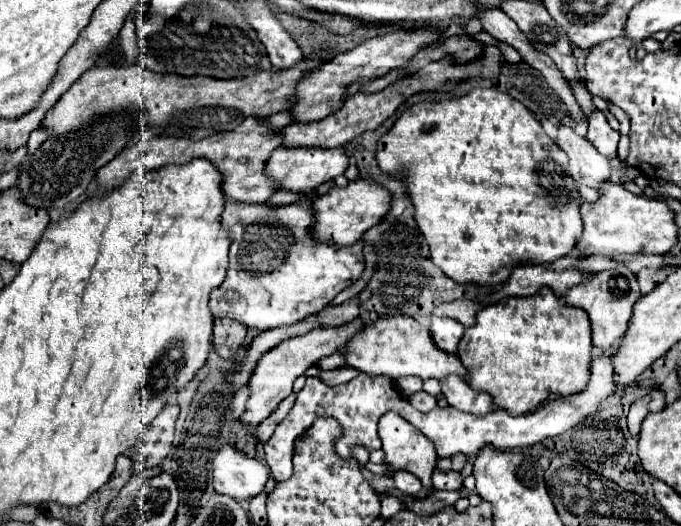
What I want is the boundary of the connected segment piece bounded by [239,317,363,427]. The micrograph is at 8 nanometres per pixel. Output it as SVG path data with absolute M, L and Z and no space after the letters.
M357 317L351 325L319 327L319 329L313 329L313 331L305 333L305 335L285 339L283 343L279 343L277 347L267 351L257 361L257 367L253 369L253 375L251 375L251 379L247 383L249 385L249 399L245 403L245 413L239 417L239 421L243 425L247 425L247 427L257 427L261 421L265 421L277 409L277 405L287 395L291 395L293 381L299 375L303 375L321 357L333 355L335 349L339 349L339 345L343 345L343 341L347 341L347 337L351 337L351 333L359 333L359 325L363 325L363 321Z

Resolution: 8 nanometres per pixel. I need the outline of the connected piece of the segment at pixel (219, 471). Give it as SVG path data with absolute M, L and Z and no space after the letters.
M223 445L213 459L213 487L219 495L229 495L235 501L247 501L259 495L269 479L269 471L263 463L247 457Z

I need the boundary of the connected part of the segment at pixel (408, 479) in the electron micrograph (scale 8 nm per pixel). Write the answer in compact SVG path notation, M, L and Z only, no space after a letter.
M399 471L399 473L395 473L393 475L393 479L395 479L395 487L401 491L401 493L405 493L405 495L417 495L419 491L421 491L421 481L415 477L415 475L411 475L411 473L403 473L403 471Z

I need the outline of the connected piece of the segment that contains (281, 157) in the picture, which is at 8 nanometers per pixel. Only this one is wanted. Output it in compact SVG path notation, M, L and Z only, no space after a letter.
M279 147L271 155L267 163L267 175L273 181L281 181L281 189L289 191L311 191L321 183L343 175L347 169L347 153L345 147L321 149L321 147Z

